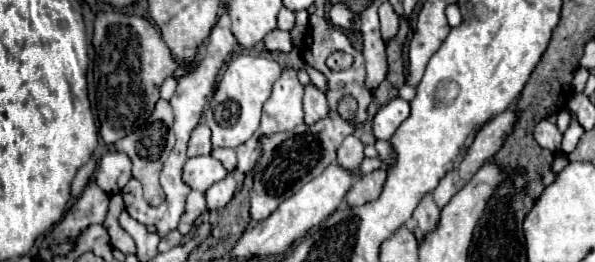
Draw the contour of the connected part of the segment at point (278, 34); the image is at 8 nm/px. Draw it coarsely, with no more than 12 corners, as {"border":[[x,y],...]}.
{"border":[[273,30],[265,36],[265,48],[291,52],[289,32]]}

